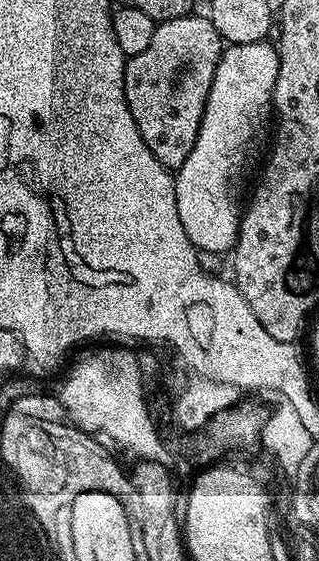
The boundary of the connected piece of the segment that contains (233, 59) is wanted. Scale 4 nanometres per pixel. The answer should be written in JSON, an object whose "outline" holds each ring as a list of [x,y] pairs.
{"outline":[[[264,39],[245,43],[244,45],[228,44],[224,48],[221,59],[217,63],[217,75],[213,75],[213,87],[209,89],[209,99],[205,103],[205,111],[201,119],[201,127],[197,131],[197,143],[193,143],[193,151],[189,151],[189,159],[181,163],[181,167],[174,174],[175,194],[177,195],[177,215],[181,215],[181,227],[185,227],[185,235],[196,249],[207,253],[227,253],[230,254],[235,248],[235,240],[239,234],[239,218],[241,216],[241,201],[239,205],[239,188],[247,181],[247,168],[251,165],[251,156],[255,153],[255,144],[259,141],[259,136],[263,133],[263,128],[273,117],[273,98],[275,95],[275,84],[277,83],[277,67],[279,66],[279,51],[274,44],[270,45],[270,40]]]}

